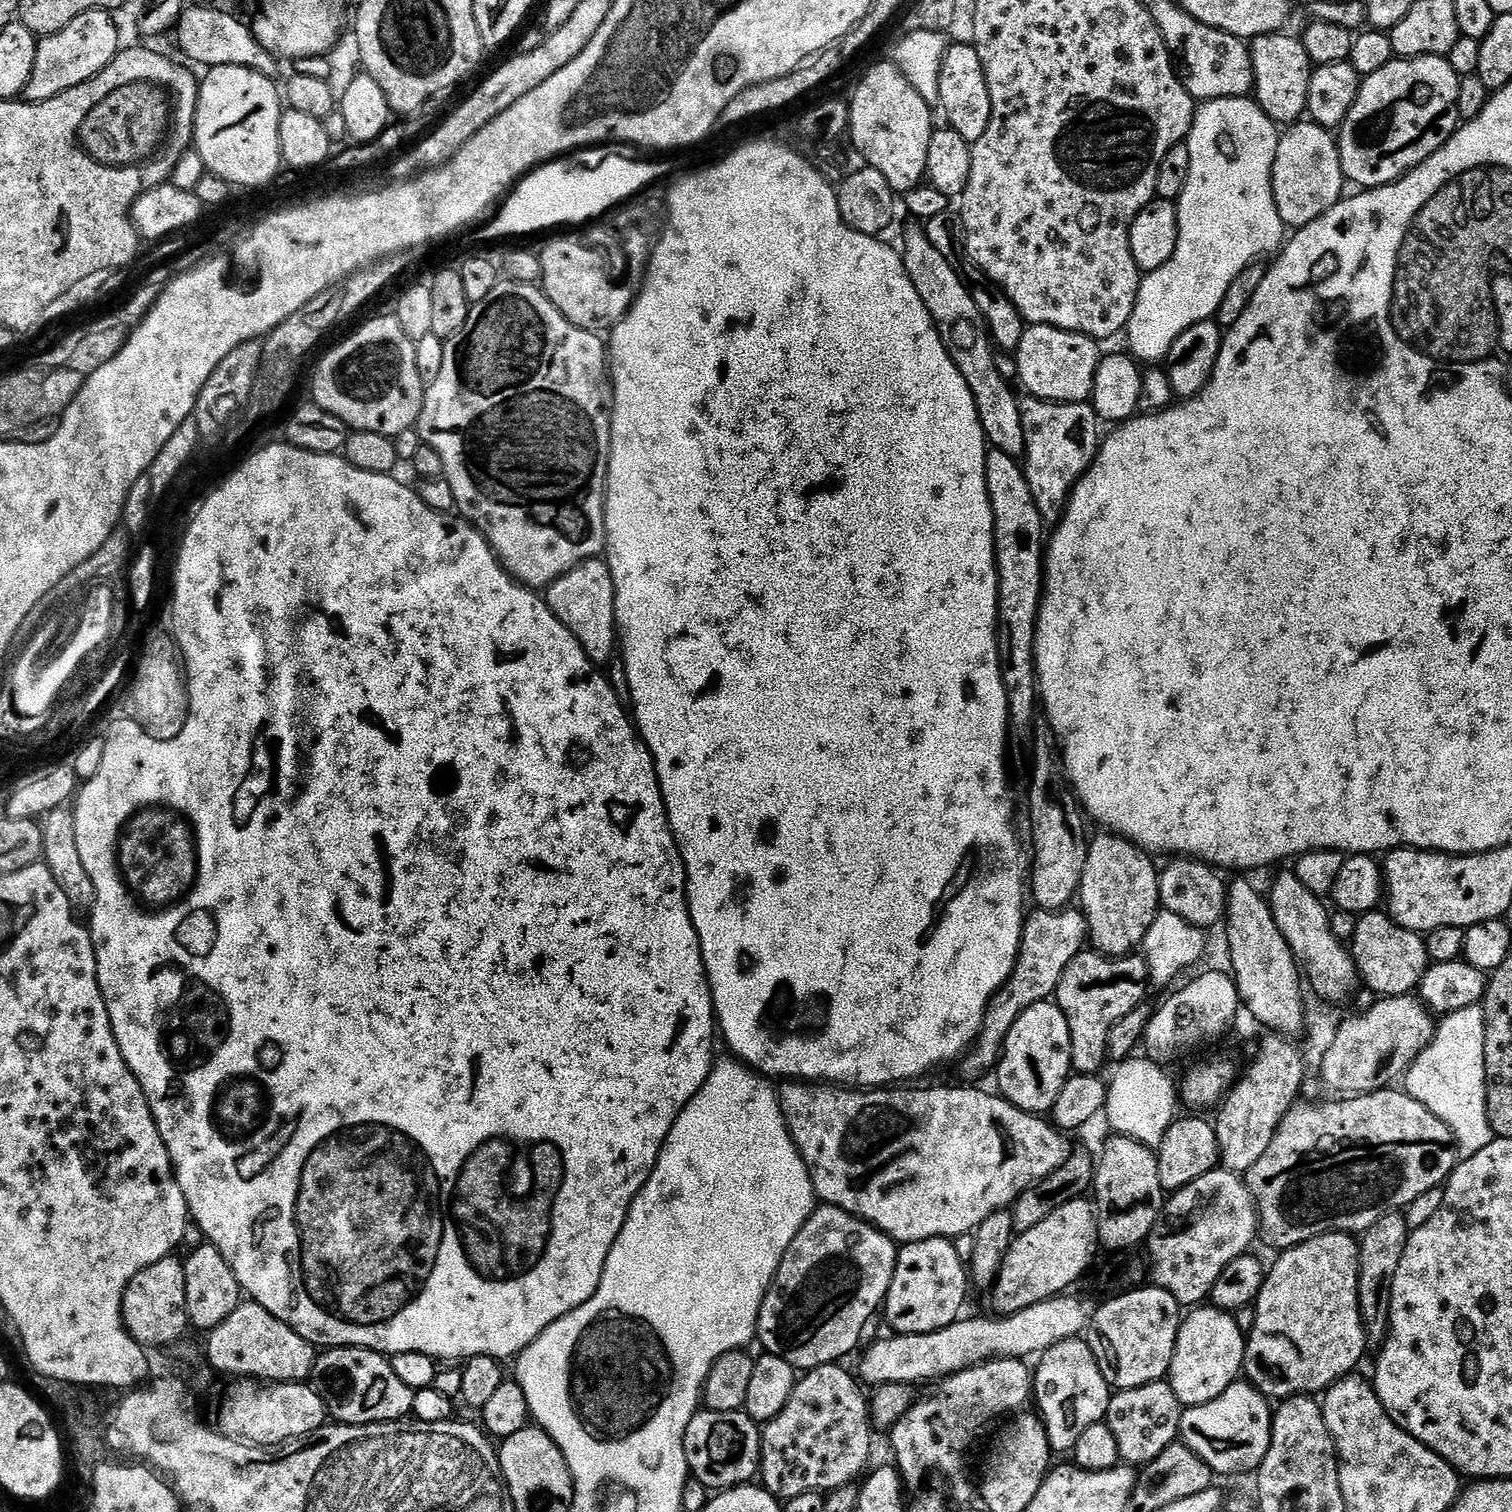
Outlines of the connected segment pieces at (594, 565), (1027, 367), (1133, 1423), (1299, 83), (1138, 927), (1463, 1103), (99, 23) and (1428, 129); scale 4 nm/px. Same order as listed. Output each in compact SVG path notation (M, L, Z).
M600 558L584 560L577 568L571 568L567 574L560 576L546 589L550 610L572 631L584 653L597 666L604 666L604 663L618 652L615 592L612 570Z
M1045 324L1029 327L1014 353L1020 380L1035 399L1083 403L1092 395L1096 368L1102 359L1097 341L1080 332L1064 332Z
M1171 1383L1143 1384L1137 1388L1117 1391L1108 1407L1106 1422L1114 1442L1118 1444L1121 1461L1128 1466L1143 1466L1154 1462L1162 1450L1177 1443L1180 1435L1182 1405L1174 1394Z
M1285 34L1258 36L1251 41L1252 78L1254 99L1260 108L1277 125L1291 126L1305 115L1308 103L1308 77L1310 61L1304 49L1303 39Z
M1101 831L1088 840L1078 904L1088 920L1091 943L1109 956L1127 956L1143 945L1156 913L1161 911L1161 873L1152 865L1153 857L1139 844L1115 831Z
M1471 1004L1470 1006L1466 1007L1463 1010L1458 1010L1456 1012L1447 1013L1441 1020L1443 1020L1440 1026L1437 1025L1435 1032L1431 1040L1429 1041L1427 1047L1423 1049L1415 1057L1413 1063L1411 1063L1410 1067L1406 1070L1402 1083L1404 1090L1414 1098L1416 1101L1420 1102L1432 1114L1434 1114L1440 1121L1446 1122L1449 1130L1452 1132L1453 1140L1456 1143L1457 1153L1461 1159L1468 1159L1472 1157L1474 1154L1478 1153L1480 1150L1484 1149L1486 1146L1489 1145L1489 1142L1494 1139L1492 1134L1492 1127L1490 1126L1489 1122L1489 1112L1488 1107L1486 1106L1486 1076L1485 1076L1485 1016L1484 1016L1484 1009L1483 1007L1477 1004Z
M95 8L86 14L78 14L66 30L43 37L36 48L36 62L26 89L27 99L32 102L49 100L74 86L82 86L82 82L106 70L106 66L110 66L112 59L122 50L120 32L112 16L111 11Z
M1413 56L1411 58L1393 58L1388 64L1382 66L1380 70L1374 71L1369 76L1363 77L1360 82L1360 89L1354 98L1354 106L1346 114L1346 118L1340 123L1336 145L1340 151L1340 161L1344 171L1344 179L1349 185L1357 184L1355 187L1360 190L1369 188L1381 188L1384 184L1392 184L1395 180L1403 178L1406 173L1417 168L1430 154L1437 152L1446 141L1456 133L1461 117L1458 110L1458 92L1461 76L1451 68L1447 59L1442 56Z

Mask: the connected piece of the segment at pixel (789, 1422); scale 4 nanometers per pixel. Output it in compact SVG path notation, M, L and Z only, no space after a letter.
M835 1363L805 1371L797 1379L783 1410L763 1425L758 1476L764 1479L765 1486L774 1495L781 1496L781 1501L787 1502L811 1492L827 1494L853 1483L872 1456L874 1421L869 1397L864 1397L861 1381L840 1367L844 1366Z

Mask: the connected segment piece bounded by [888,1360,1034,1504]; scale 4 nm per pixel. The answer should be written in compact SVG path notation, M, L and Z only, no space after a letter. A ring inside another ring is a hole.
M1025 1361L1005 1364L1008 1365L1004 1369L994 1370L990 1375L978 1374L974 1378L970 1370L951 1375L941 1383L942 1392L907 1409L889 1429L896 1469L907 1489L920 1487L930 1474L936 1474L944 1480L956 1503L968 1504L975 1499L976 1482L972 1480L968 1450L988 1424L1021 1411L1034 1392L1034 1376Z

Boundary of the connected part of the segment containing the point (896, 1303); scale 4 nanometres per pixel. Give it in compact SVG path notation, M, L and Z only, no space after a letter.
M935 1236L929 1240L919 1240L903 1245L896 1253L896 1269L890 1282L890 1290L882 1305L882 1316L888 1319L893 1333L902 1335L922 1335L940 1331L961 1319L964 1299L968 1296L970 1272L966 1264L959 1260L953 1241Z

